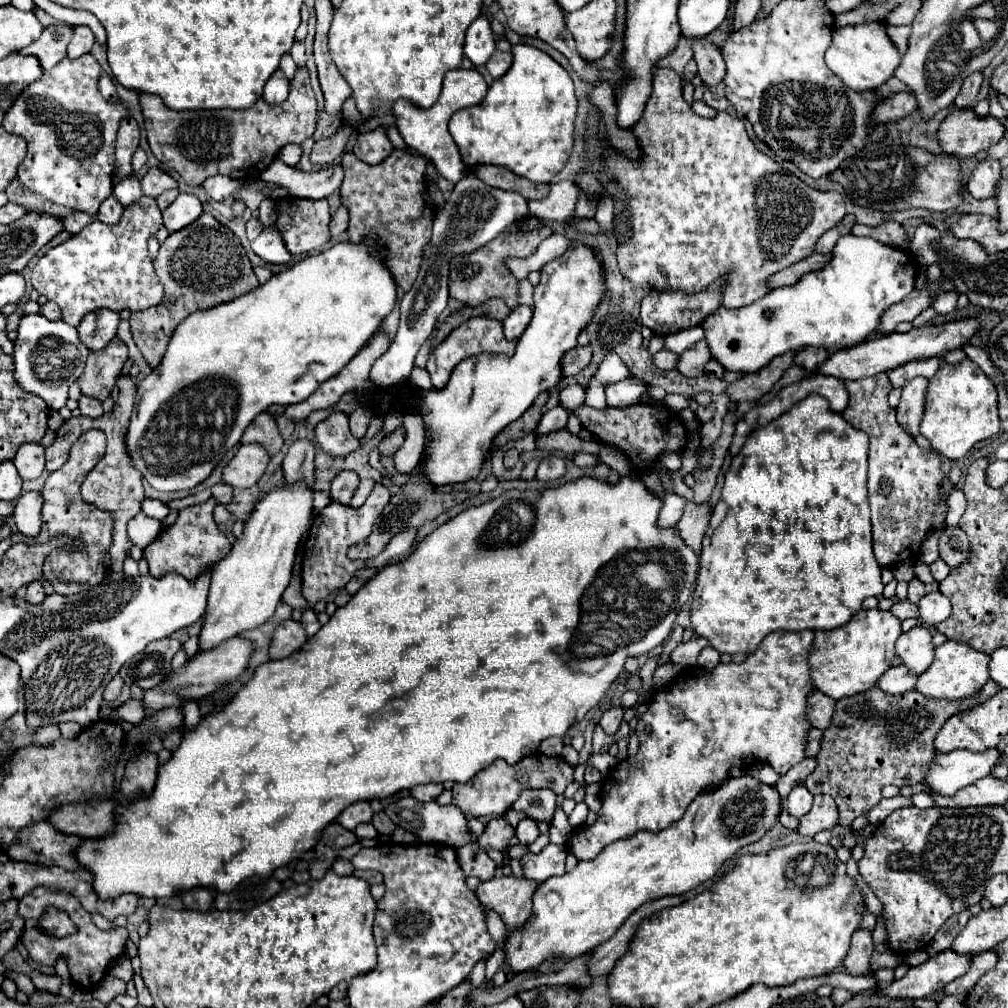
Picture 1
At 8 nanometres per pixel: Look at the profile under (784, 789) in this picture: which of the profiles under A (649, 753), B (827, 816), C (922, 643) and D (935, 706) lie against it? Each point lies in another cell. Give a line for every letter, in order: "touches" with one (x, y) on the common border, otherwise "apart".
A: touches (791, 766)
B: apart
C: apart
D: touches (811, 772)

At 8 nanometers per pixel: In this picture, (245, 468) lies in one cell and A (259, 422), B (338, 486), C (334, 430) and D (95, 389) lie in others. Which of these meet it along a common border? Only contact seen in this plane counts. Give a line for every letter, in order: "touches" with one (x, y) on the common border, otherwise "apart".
A: touches (261, 445)
B: apart
C: apart
D: apart

